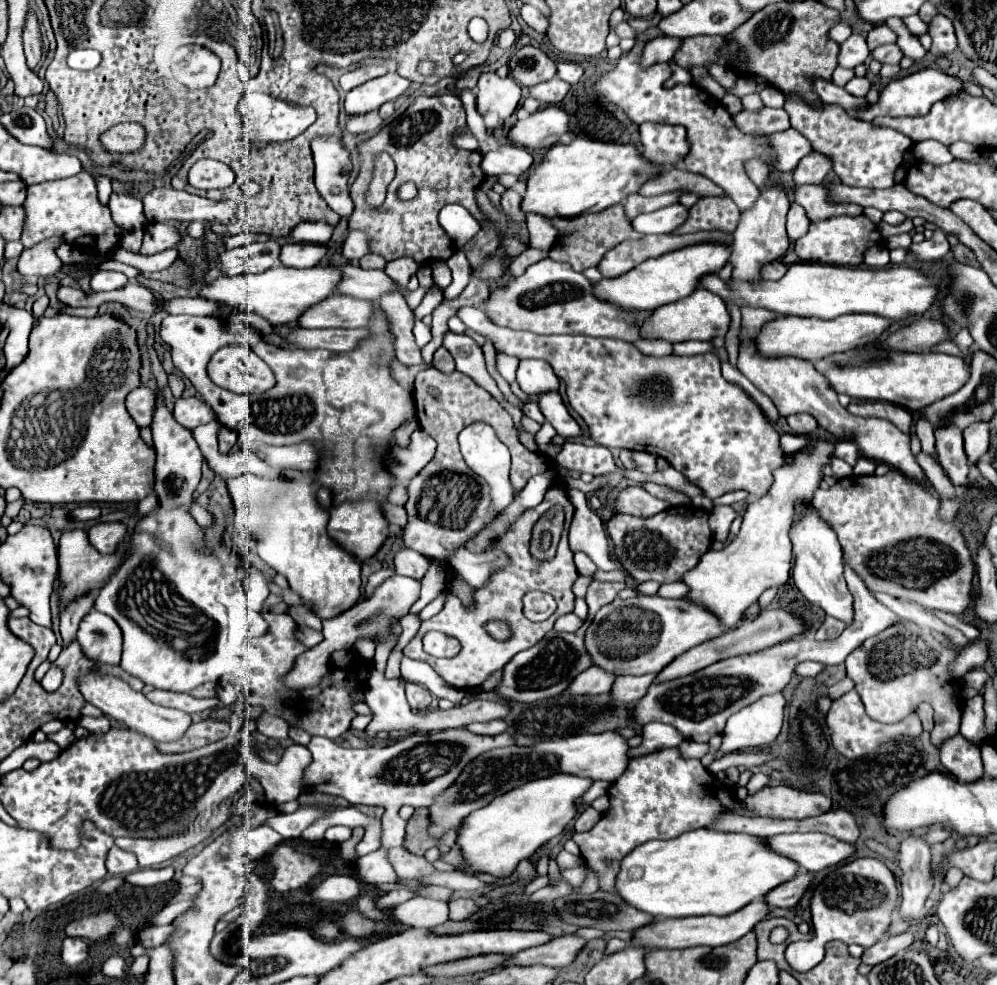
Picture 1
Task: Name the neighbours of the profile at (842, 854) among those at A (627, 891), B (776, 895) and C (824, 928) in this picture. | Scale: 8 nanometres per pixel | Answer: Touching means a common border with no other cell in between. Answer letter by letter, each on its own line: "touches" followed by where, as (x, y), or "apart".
A: touches (783, 854)
B: touches (808, 871)
C: touches (844, 864)

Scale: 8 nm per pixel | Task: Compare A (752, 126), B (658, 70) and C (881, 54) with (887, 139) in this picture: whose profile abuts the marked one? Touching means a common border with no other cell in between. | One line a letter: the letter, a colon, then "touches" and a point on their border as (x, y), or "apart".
A: touches (787, 115)
B: touches (802, 135)
C: apart

